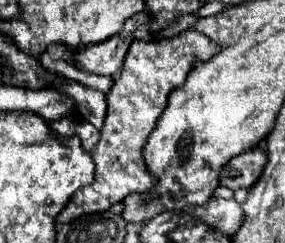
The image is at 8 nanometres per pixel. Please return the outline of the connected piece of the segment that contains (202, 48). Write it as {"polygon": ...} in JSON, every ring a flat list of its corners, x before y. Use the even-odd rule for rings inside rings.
{"polygon":[[196,30,180,32,172,38,164,38,158,42,134,40,130,44,124,66,114,78,110,92,106,94,108,110,104,126,100,130,100,140,90,154,96,164,94,182,80,188,70,198,66,208,56,218,58,224,68,224,84,214,108,210,112,204,122,202,122,198,130,192,146,192,154,186,156,180,146,172,146,164,142,160,144,142,156,126,156,120,164,112,170,90,186,80,194,60,208,60,216,52,218,46,210,44,210,40]]}

